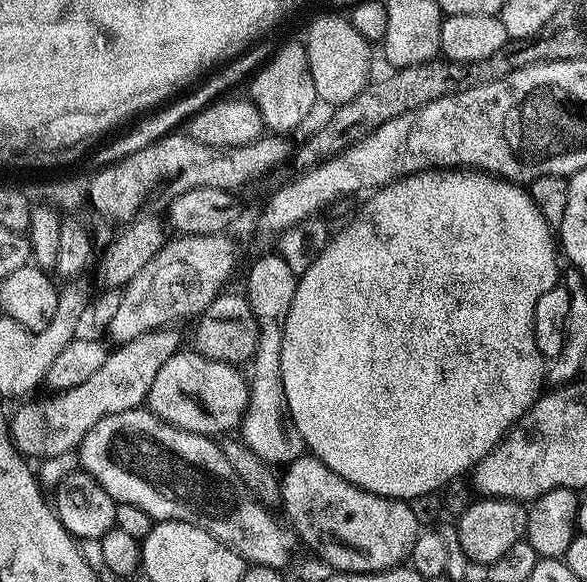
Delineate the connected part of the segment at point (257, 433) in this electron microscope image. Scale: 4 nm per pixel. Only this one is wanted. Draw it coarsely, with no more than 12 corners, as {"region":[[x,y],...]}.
{"region":[[263,253],[245,294],[259,326],[241,438],[272,465],[305,444],[281,377],[283,326],[299,284]]}

